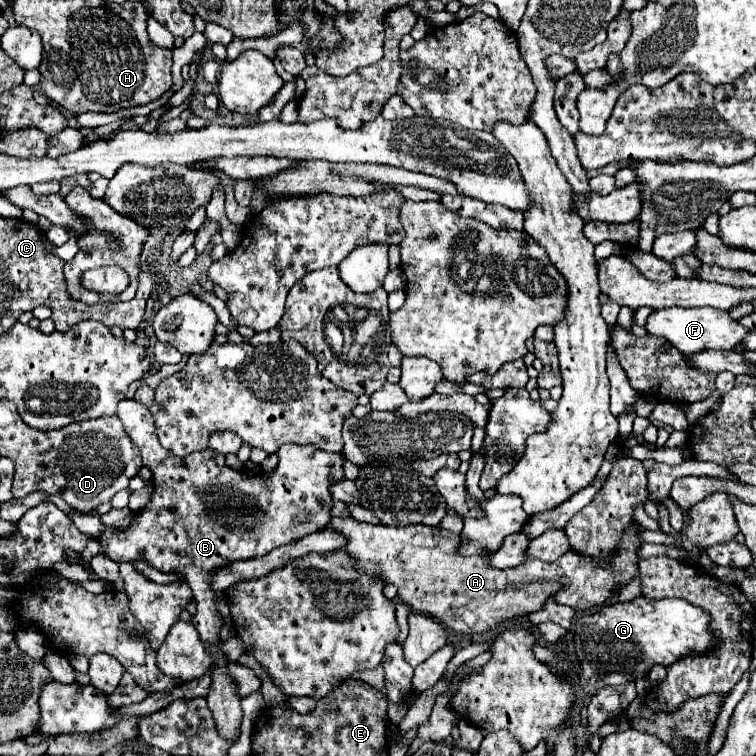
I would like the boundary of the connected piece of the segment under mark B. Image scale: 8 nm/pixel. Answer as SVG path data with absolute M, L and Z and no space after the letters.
M123 399L117 407L117 415L131 441L139 447L143 465L153 471L155 490L143 511L135 513L129 529L105 529L101 535L105 555L119 563L143 559L163 573L181 573L191 585L197 603L197 615L191 623L215 657L215 681L207 695L207 705L213 713L219 735L225 741L235 743L241 735L243 711L239 697L235 697L235 689L231 689L231 681L227 681L227 673L223 673L227 661L217 647L221 619L217 617L217 601L213 599L209 585L211 573L221 565L263 557L273 547L289 545L305 535L325 529L331 521L333 509L329 487L343 479L345 457L343 453L329 453L315 445L287 443L279 449L279 465L275 471L249 475L227 467L225 457L221 453L211 453L211 449L187 457L175 457L157 441L155 419L149 407L139 405L135 399Z

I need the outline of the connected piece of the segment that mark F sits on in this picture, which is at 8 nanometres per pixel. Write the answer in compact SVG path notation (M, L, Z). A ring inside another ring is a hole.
M699 307L699 309L659 309L655 311L647 321L647 333L657 337L667 337L683 355L693 355L707 349L721 349L721 351L733 351L737 345L743 343L745 335L749 333L741 323L733 321L729 313L711 309L711 307Z

